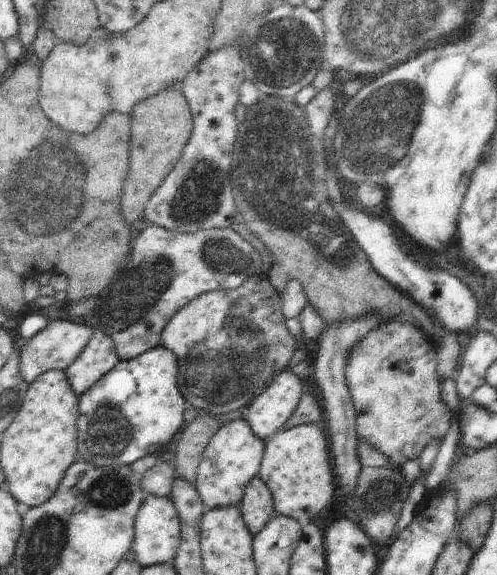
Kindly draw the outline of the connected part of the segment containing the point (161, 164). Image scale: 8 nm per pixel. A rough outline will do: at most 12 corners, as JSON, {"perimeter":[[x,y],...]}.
{"perimeter":[[180,86],[130,113],[121,215],[129,228],[193,129]]}

